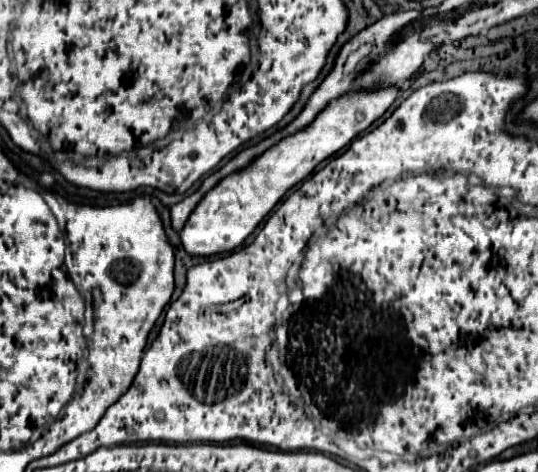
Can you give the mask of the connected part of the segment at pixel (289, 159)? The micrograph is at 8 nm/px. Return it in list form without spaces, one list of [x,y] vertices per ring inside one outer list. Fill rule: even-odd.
[[[399,87],[351,93],[339,97],[327,105],[327,109],[307,129],[287,137],[279,145],[273,145],[267,155],[259,157],[251,169],[225,177],[191,213],[187,225],[181,231],[183,249],[193,257],[211,257],[233,251],[245,243],[245,239],[259,227],[279,199],[297,183],[307,179],[315,167],[339,149],[349,145],[361,131],[365,131],[375,119],[379,119],[399,95]]]

